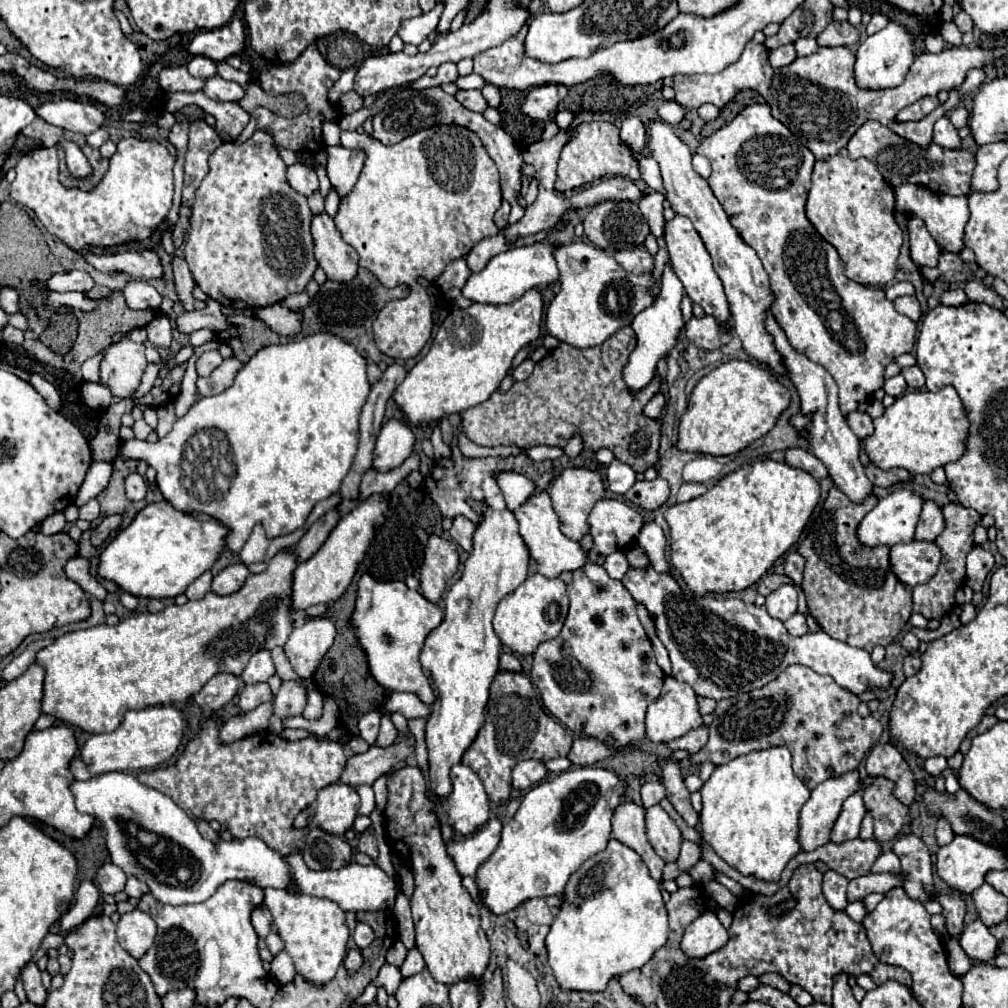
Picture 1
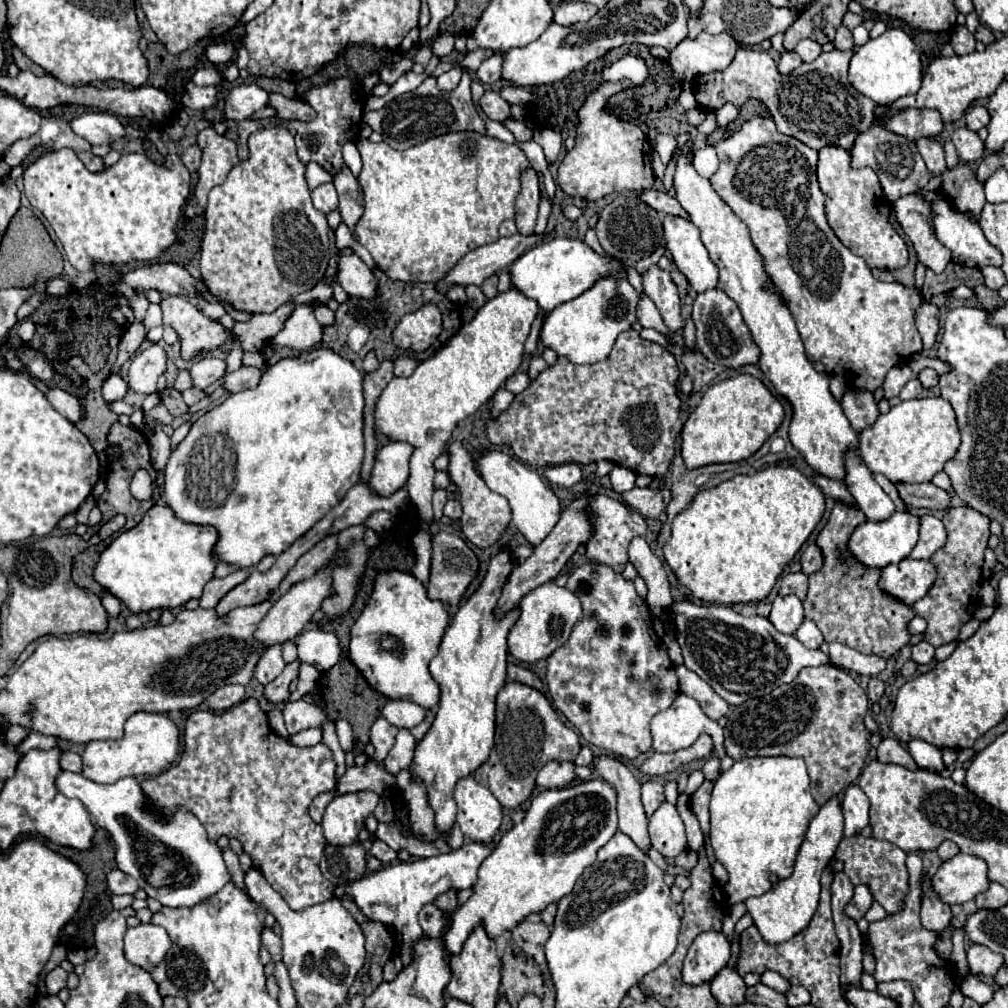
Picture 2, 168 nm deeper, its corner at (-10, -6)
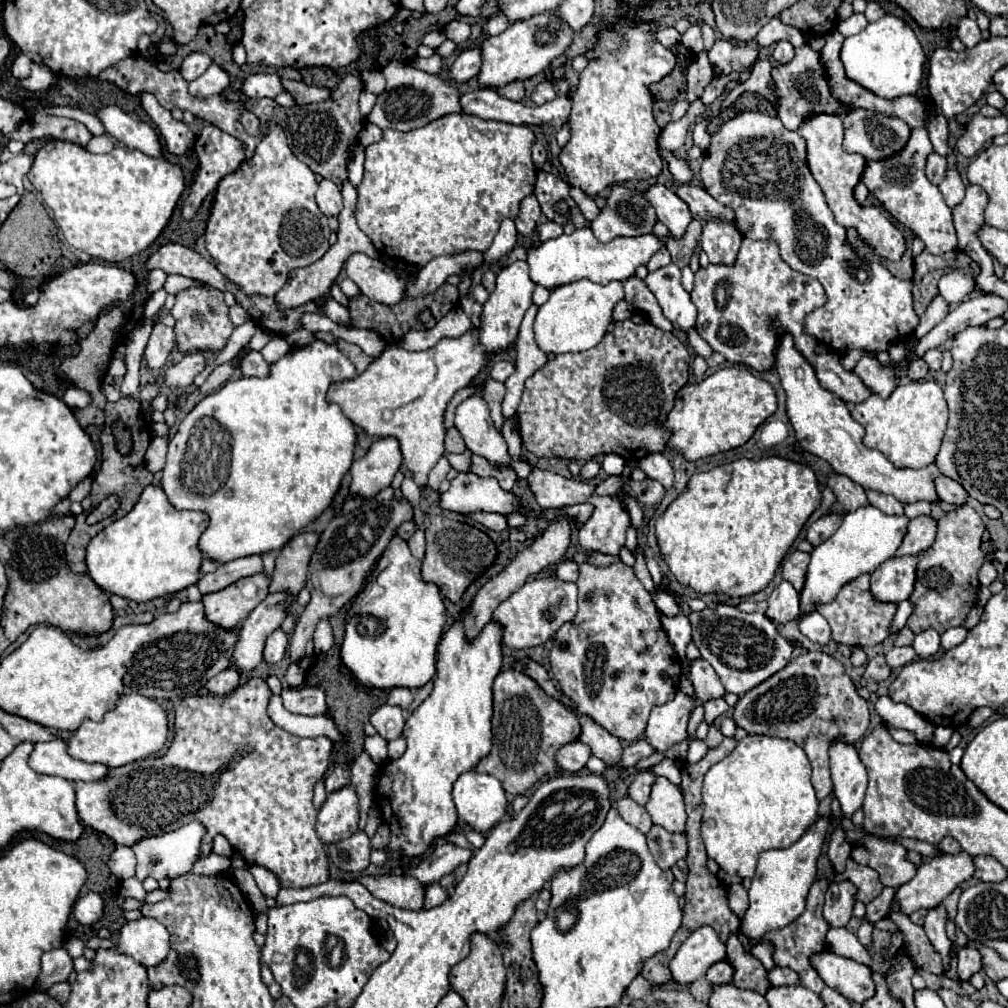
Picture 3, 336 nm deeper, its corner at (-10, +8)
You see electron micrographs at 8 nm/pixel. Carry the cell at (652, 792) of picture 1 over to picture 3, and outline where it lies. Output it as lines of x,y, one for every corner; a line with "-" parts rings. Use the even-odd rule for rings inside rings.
641,770
635,780
629,784
627,788
627,794
639,804
639,806
645,806
647,800
649,800
649,792
651,792
651,784
655,782
655,774
651,770

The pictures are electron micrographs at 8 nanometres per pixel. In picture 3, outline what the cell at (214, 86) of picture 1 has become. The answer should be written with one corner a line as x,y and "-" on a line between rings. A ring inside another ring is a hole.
253,74
243,82
243,94
249,98
275,98
283,90
277,74

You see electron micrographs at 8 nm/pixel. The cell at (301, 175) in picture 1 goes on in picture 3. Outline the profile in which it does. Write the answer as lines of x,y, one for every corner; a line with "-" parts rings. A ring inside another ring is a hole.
321,180
319,182
317,206
327,218
339,216
339,212
343,208
343,198
341,198
341,192
339,192
335,182
331,182
331,180

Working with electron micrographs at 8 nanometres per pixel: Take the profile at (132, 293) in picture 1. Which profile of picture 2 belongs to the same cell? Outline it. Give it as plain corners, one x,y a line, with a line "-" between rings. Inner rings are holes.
165,294
159,306
163,310
163,324
173,326
181,338
181,356
185,360
193,358
201,350
217,350
227,342
225,328
203,316
203,312
187,300

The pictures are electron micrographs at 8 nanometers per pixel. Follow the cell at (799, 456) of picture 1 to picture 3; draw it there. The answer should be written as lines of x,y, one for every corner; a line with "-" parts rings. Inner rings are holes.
831,474
829,480
827,480
827,484
829,484
829,488
833,490
833,494
837,496
837,502
841,504
841,508
843,508
845,512
851,512
851,510
857,510
857,508
869,504
863,486
859,486
857,482
853,482
853,480
847,478
847,476

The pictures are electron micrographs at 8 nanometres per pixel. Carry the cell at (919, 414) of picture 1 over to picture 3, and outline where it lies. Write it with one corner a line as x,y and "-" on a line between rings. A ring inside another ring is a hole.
919,380
897,386
887,400
871,394
865,402
853,404
851,418
865,428
863,444
867,448
883,452
897,468
923,468
935,462
939,452
947,428
947,402
943,398
943,388
937,382

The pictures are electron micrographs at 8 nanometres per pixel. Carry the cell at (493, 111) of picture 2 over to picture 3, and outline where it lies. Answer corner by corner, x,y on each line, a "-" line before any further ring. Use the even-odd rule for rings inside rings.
509,82
509,84
505,84
505,86
501,86
501,88
497,88
497,92
503,96
503,98
509,98
509,100
523,100
525,98
525,86
523,86
523,82

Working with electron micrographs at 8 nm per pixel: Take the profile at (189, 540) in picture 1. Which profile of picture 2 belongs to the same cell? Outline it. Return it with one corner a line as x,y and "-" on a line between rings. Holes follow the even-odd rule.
155,504
143,520
117,536
101,554
95,566
95,580
105,586
113,596
123,600
131,612
149,612
153,608
177,608
189,602
191,598
201,598
205,584
213,578
215,572
215,544
219,540
219,532
213,526
199,526
179,520
169,506

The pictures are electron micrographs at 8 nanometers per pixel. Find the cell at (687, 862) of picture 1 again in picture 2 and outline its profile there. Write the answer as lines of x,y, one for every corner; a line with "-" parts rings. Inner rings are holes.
683,850
677,858
673,858
671,860
673,864
679,864
679,866
683,866
685,870
691,870
691,868
695,868
695,864
697,864
697,854
693,852
693,850

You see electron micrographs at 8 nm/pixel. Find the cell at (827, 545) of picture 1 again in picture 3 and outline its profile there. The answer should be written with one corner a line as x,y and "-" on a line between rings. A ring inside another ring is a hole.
869,574
859,576
857,580
845,584
837,598
831,604
819,606
819,614
827,618
831,630
833,630
833,640
837,644
849,644
849,646
875,646
881,644
889,636
889,624
893,620
897,606
895,604
885,604
877,602
871,592
869,592

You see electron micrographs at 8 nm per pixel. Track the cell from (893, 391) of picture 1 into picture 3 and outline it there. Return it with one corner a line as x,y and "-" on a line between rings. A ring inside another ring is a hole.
923,358
915,360
915,362
909,366
907,376
909,376
911,380
923,380
923,378
927,378
927,376
929,376
929,368
927,368
927,364
923,362

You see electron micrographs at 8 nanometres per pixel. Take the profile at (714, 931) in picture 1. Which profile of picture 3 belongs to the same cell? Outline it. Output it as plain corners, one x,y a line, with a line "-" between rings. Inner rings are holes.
711,926
695,930
673,956
669,970
677,984
691,984
703,980
709,966
725,958
725,944

